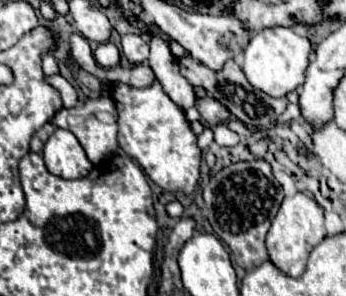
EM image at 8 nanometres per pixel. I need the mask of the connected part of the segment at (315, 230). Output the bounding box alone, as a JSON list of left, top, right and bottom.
[267,192,327,276]

